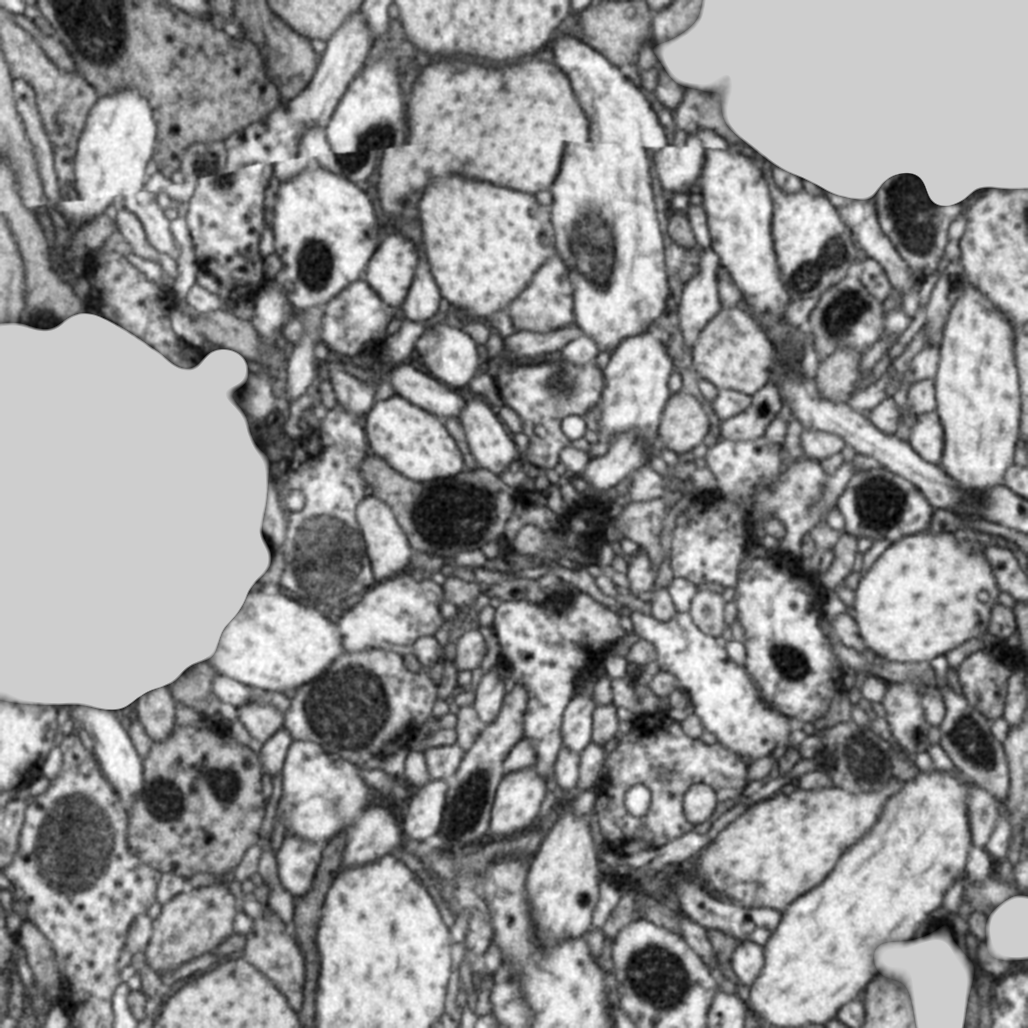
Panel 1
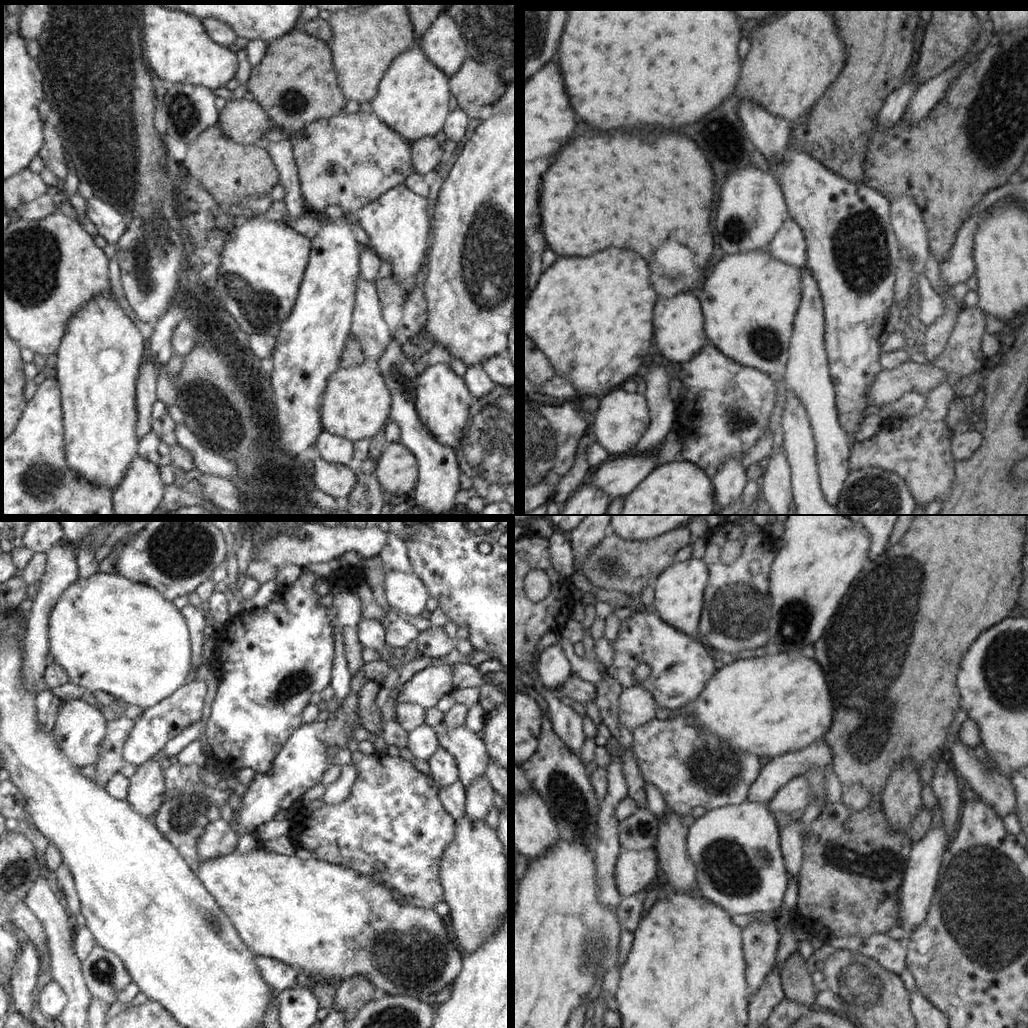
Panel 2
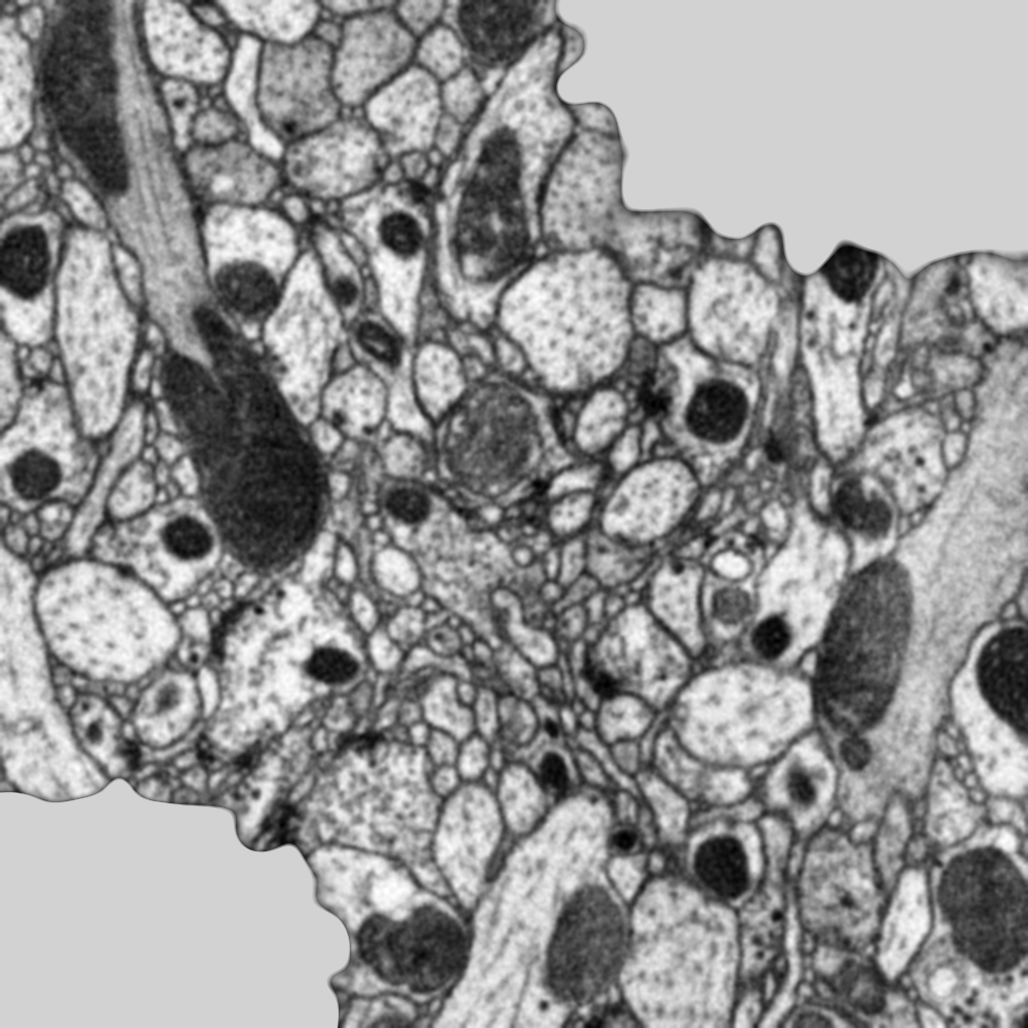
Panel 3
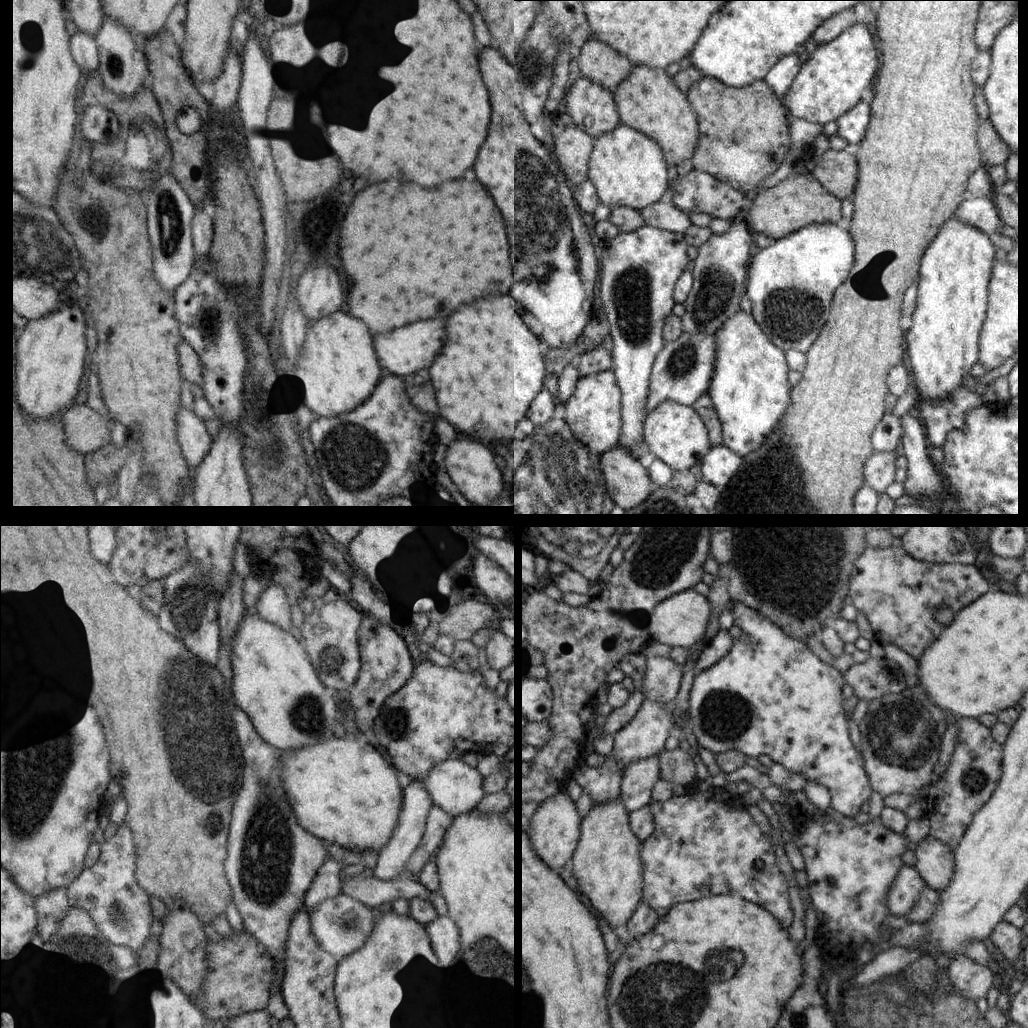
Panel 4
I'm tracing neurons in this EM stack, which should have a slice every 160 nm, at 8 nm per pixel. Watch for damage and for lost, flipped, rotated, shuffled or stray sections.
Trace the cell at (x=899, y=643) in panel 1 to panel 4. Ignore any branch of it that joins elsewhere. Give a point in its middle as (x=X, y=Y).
(x=984, y=662)

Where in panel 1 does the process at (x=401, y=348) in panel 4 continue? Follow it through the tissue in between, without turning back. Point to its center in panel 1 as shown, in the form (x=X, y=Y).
(x=390, y=272)

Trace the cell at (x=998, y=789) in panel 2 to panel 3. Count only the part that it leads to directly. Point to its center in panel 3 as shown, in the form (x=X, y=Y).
(x=1002, y=811)

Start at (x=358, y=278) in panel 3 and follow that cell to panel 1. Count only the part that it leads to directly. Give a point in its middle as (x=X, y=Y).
(x=700, y=301)

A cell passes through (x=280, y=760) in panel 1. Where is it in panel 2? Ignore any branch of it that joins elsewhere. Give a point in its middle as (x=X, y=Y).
(x=791, y=839)

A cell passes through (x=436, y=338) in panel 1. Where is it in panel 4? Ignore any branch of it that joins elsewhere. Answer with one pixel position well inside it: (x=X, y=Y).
(x=471, y=466)

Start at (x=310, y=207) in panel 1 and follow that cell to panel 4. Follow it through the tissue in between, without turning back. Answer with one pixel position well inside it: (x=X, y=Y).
(x=336, y=370)

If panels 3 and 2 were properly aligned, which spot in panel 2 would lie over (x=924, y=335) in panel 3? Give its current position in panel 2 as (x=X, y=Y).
(x=935, y=346)

